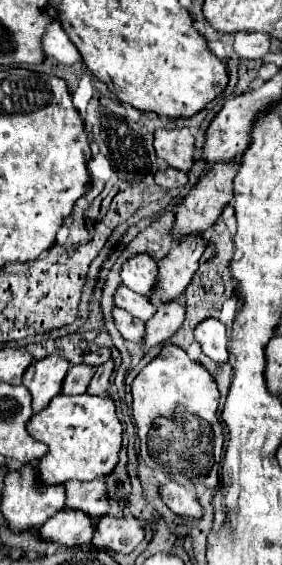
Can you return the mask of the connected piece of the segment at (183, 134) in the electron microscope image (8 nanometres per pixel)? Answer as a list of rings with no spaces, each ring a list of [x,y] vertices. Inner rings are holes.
[[[186,127],[184,129],[158,129],[154,135],[154,149],[156,149],[156,155],[168,163],[168,167],[190,171],[194,165],[194,135]]]

